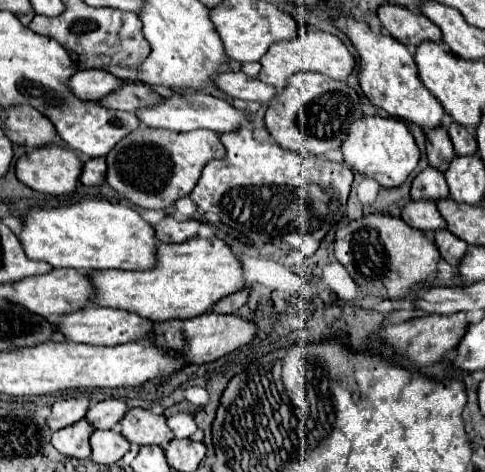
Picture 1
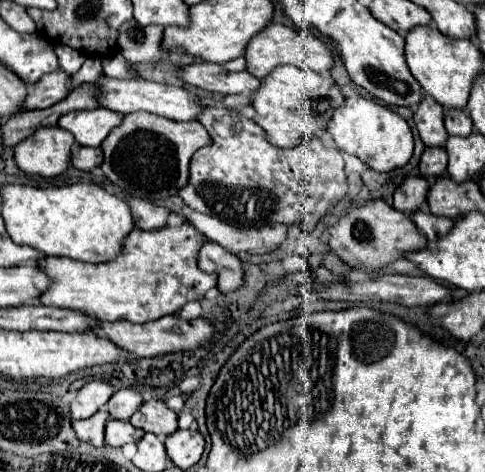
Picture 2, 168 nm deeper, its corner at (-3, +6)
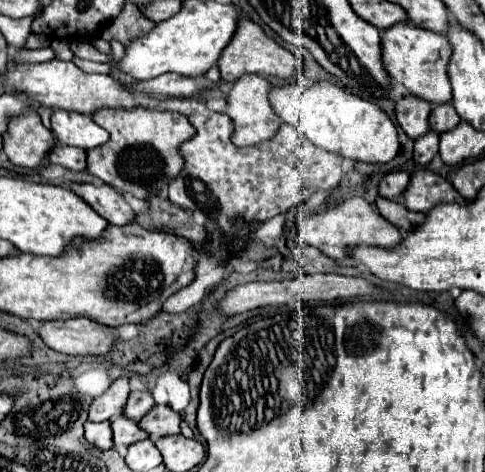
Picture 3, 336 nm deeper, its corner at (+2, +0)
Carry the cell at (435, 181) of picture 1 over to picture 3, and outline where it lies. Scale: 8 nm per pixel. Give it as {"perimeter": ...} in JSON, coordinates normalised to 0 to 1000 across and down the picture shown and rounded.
{"perimeter":[[[882,278],[878,286],[854,299],[854,341],[862,350],[882,350],[899,324],[903,324],[903,282],[899,278]]]}

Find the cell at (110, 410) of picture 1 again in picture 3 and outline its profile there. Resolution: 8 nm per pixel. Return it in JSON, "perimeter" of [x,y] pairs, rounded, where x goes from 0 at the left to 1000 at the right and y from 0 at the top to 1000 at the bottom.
{"perimeter":[[[293,824],[293,828],[272,828],[256,867],[256,883],[272,888],[272,892],[289,892],[309,867],[318,862],[318,841],[309,828]]]}

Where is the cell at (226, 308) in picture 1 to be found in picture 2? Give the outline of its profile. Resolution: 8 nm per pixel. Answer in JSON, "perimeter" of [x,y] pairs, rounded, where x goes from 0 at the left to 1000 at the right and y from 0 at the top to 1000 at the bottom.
{"perimeter":[[[431,511],[410,532],[410,566],[439,570],[452,583],[447,612],[460,625],[489,617],[505,600],[505,574],[501,574],[497,549],[439,511]]]}

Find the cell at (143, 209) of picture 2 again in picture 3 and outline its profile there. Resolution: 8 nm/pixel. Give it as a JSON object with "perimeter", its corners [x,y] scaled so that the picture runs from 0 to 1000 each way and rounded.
{"perimeter":[[[144,388],[144,400],[231,477],[260,477],[276,468],[276,447],[256,426],[256,417],[235,405],[227,392],[190,392],[190,388]]]}

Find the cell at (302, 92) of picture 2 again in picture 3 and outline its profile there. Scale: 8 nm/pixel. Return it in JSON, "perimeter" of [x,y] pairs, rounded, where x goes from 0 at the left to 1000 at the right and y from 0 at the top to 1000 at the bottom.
{"perimeter":[[[499,159],[495,172],[487,172],[478,180],[478,189],[470,193],[470,227],[466,227],[466,244],[478,252],[482,261],[482,282],[478,282],[478,303],[491,311],[511,311],[511,307],[532,307],[544,294],[565,290],[565,282],[577,269],[577,248],[561,235],[557,214],[553,214],[553,193],[557,193],[557,176],[548,167],[540,167],[536,159]]]}

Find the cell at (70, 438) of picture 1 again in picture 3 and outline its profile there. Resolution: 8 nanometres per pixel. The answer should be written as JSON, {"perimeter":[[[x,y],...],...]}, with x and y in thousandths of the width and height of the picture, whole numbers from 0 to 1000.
{"perimeter":[[[177,892],[173,905],[177,905],[177,930],[194,947],[202,947],[202,951],[231,951],[235,947],[235,939],[231,939],[231,909],[227,909],[223,892],[214,892],[214,896],[186,896],[186,892]]]}

